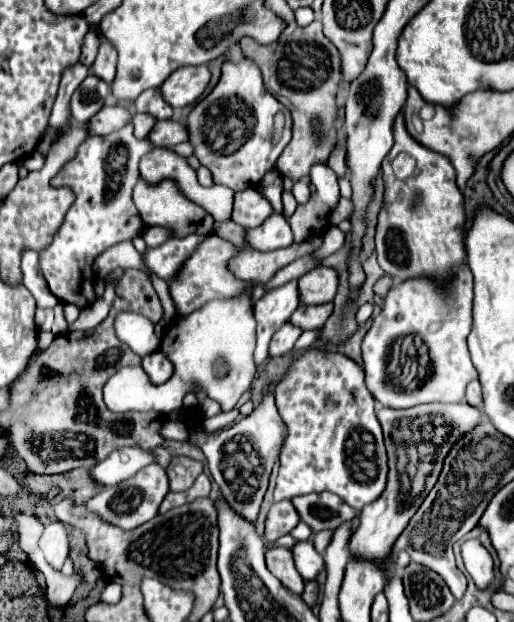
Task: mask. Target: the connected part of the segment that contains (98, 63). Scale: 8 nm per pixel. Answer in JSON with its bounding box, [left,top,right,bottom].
[90,36,116,84]

